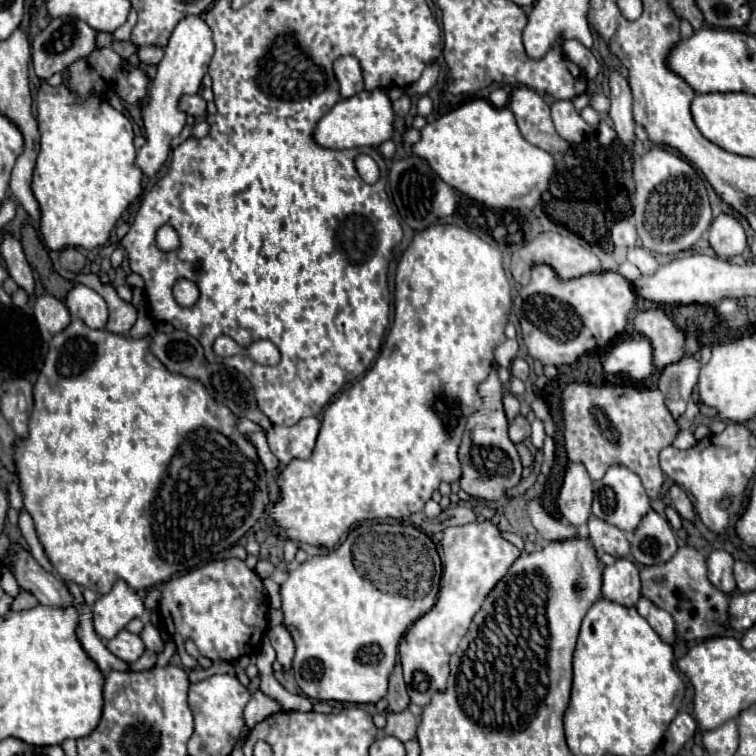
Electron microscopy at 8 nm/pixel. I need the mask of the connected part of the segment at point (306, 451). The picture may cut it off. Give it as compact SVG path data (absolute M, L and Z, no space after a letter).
M306 418L298 426L292 426L292 428L274 424L266 434L272 454L284 466L294 458L306 460L314 450L318 428L320 428L320 422L316 418Z

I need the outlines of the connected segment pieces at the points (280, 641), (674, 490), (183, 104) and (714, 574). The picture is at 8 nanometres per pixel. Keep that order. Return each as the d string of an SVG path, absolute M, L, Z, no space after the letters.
M278 624L270 630L270 642L276 650L278 662L284 666L284 670L290 670L290 664L294 658L294 640L284 624Z
M672 486L672 488L670 488L670 498L672 498L674 508L678 510L678 514L680 514L684 520L688 520L688 522L694 522L694 520L696 520L694 504L692 504L690 496L688 496L680 486Z
M192 94L192 96L182 96L182 100L178 102L178 108L186 114L192 114L194 118L202 118L206 116L206 100L200 94Z
M714 550L708 556L708 578L724 594L732 594L732 590L736 588L732 566L734 566L734 558L726 550Z

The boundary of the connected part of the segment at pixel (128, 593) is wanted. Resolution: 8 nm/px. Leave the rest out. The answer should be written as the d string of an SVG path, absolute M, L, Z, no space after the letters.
M118 580L108 594L96 600L92 612L96 634L104 640L110 640L124 630L132 618L144 614L144 600L124 580Z

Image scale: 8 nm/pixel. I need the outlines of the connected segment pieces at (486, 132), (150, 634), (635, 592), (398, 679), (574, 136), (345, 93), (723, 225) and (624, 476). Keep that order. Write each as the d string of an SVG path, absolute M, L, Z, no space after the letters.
M476 98L462 106L444 114L436 122L430 122L422 128L422 138L418 144L414 144L414 154L424 158L434 172L452 188L460 190L462 194L470 196L472 200L478 200L492 208L534 208L540 200L540 194L548 190L550 176L554 174L554 158L546 150L530 144L524 140L524 136L518 130L518 124L514 120L514 114L510 108L494 108L488 100Z
M146 624L140 636L142 636L146 648L152 650L154 654L160 654L160 652L164 650L164 642L162 642L162 638L160 638L160 632L158 632L152 624Z
M618 558L612 566L606 566L602 596L624 606L636 606L640 598L638 566L628 558Z
M396 664L396 668L392 670L390 688L388 688L386 700L388 700L388 710L390 712L404 712L408 708L408 704L410 704L410 698L408 698L408 692L406 692L406 682L402 678L400 664Z
M556 100L552 106L552 120L554 126L558 130L558 134L570 142L570 144L578 144L584 140L584 136L590 132L590 124L586 124L582 120L582 116L574 110L570 100Z
M340 56L334 62L334 72L340 82L340 94L342 98L350 98L364 90L364 76L362 68L358 64L358 58L354 56Z
M720 214L708 228L708 242L714 254L722 260L740 256L746 250L746 234L740 222L728 214Z
M610 466L608 472L594 482L594 504L592 504L592 514L598 516L600 520L606 520L608 524L614 524L616 528L624 532L634 532L638 528L642 516L650 512L650 498L646 496L640 478L630 472L624 466Z

